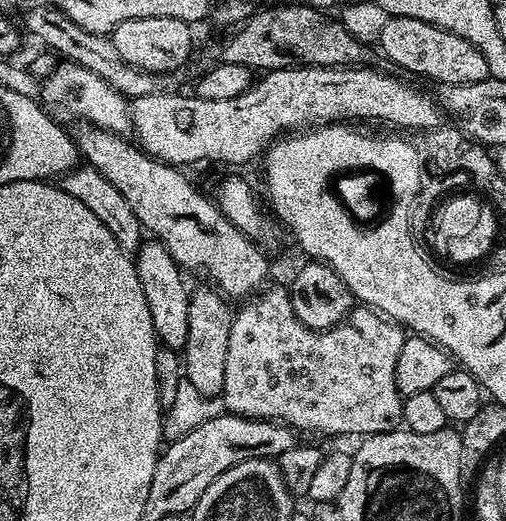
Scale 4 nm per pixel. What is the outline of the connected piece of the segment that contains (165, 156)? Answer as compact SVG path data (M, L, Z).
M369 65L361 66L287 66L284 70L271 70L263 73L262 78L255 81L240 96L232 96L232 100L208 100L186 94L174 94L175 92L163 92L153 94L152 96L140 96L129 103L130 107L130 125L132 127L133 137L137 145L145 150L151 158L157 158L159 162L166 162L170 166L186 168L189 162L227 162L230 166L242 166L245 162L250 162L254 157L261 155L279 136L287 132L298 132L303 128L314 128L320 126L329 126L331 124L341 123L343 120L358 120L354 118L379 118L382 122L391 122L394 126L403 126L406 130L434 130L441 122L444 122L444 111L436 101L435 95L425 94L422 90L417 90L414 86L409 86L406 82L401 82L398 78L393 78L390 74L381 74L378 70L369 70Z

